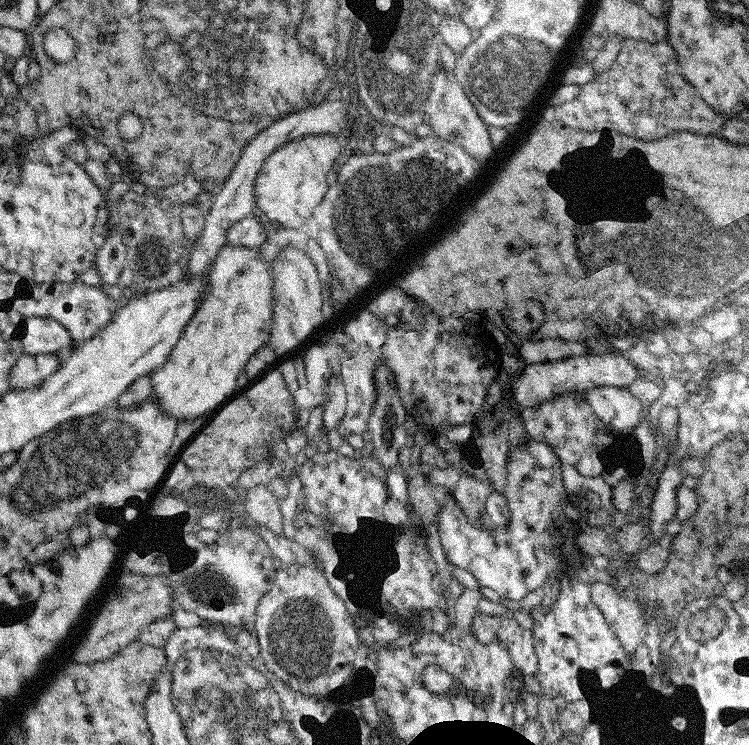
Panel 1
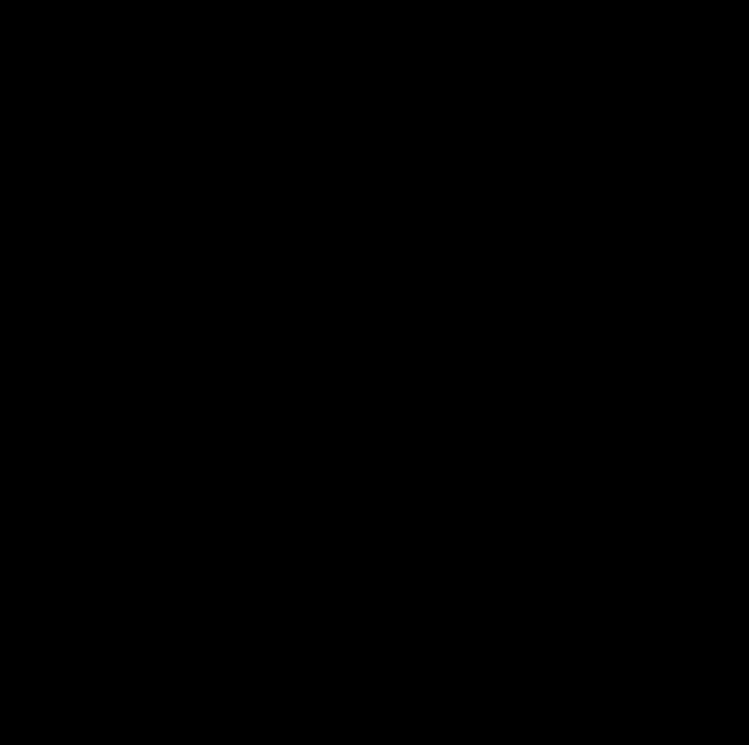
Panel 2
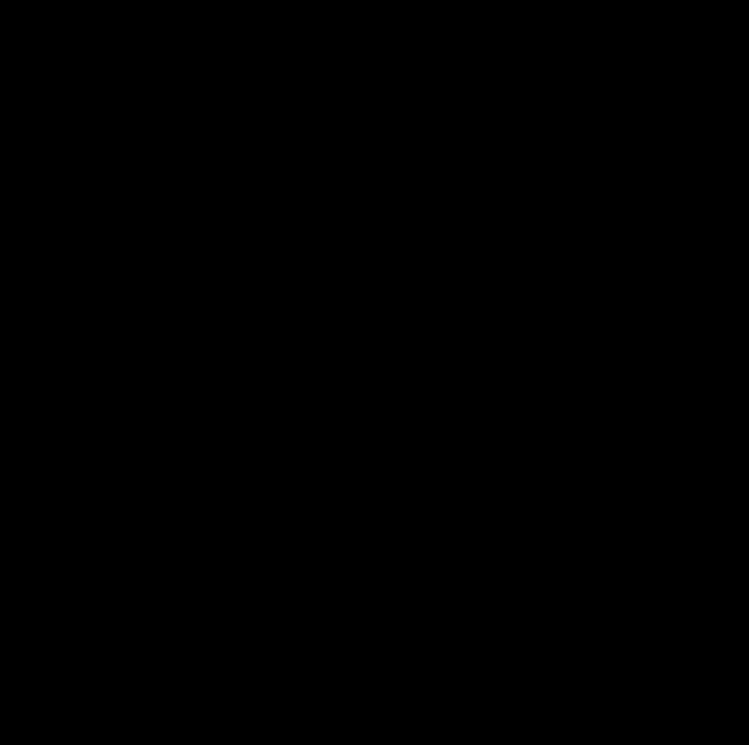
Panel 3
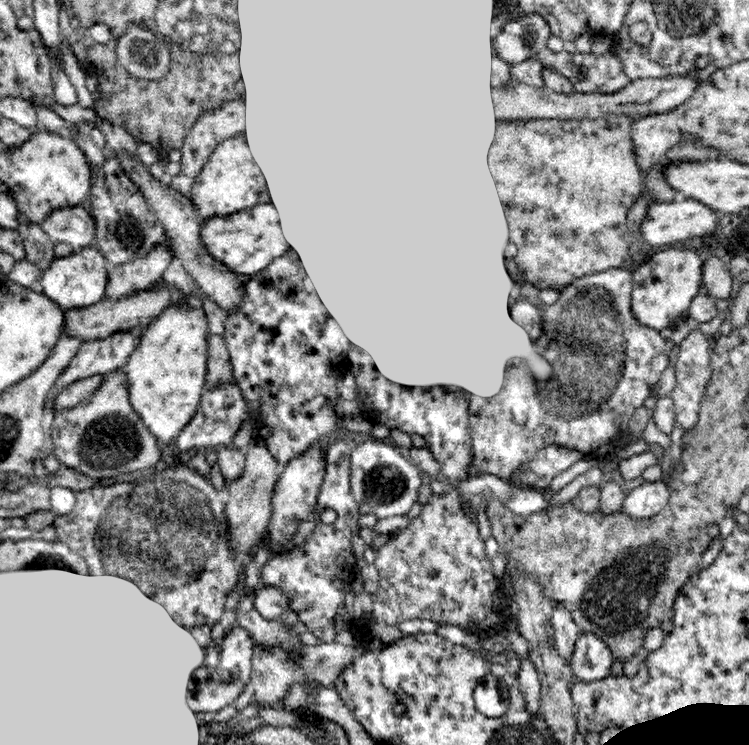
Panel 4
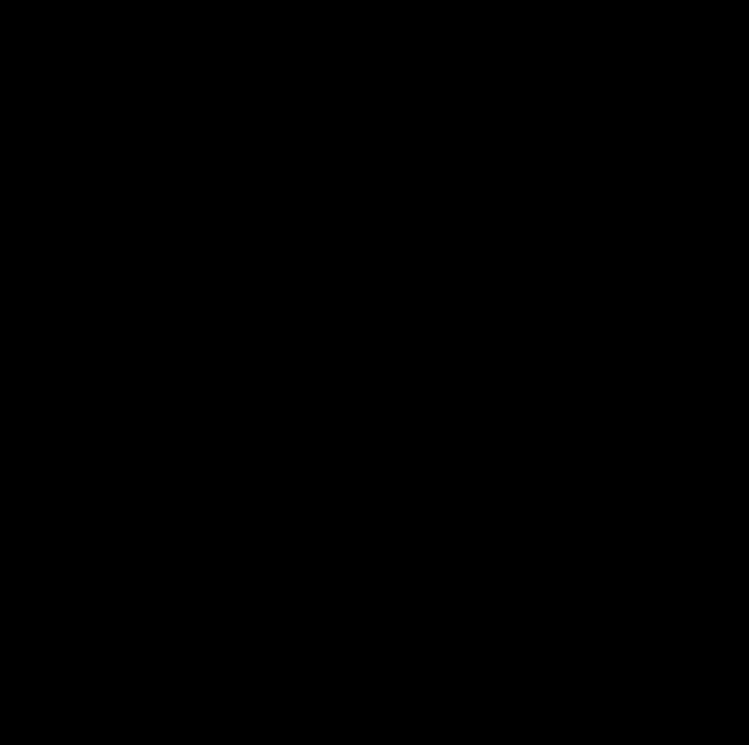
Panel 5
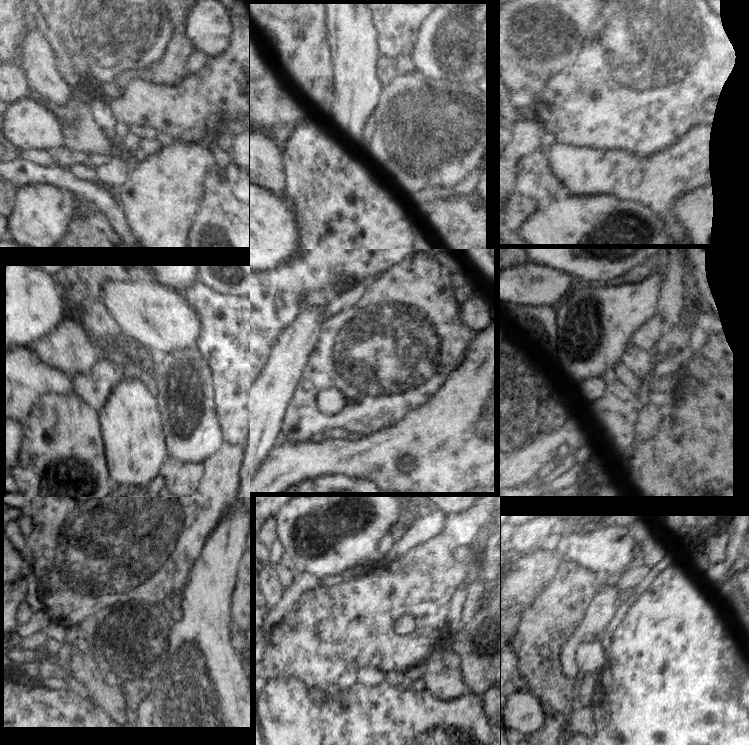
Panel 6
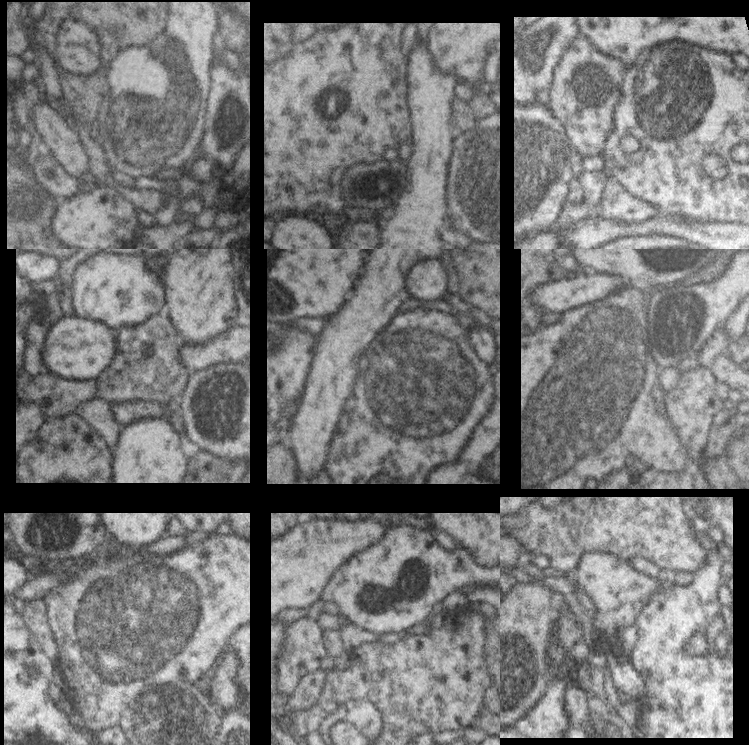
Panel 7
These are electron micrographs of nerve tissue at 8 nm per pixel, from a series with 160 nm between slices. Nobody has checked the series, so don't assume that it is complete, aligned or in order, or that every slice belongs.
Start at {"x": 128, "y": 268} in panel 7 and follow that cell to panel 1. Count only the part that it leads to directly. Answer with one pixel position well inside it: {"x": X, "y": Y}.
{"x": 40, "y": 335}

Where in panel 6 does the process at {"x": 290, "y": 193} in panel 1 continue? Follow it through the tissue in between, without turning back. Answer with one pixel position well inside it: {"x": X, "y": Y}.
{"x": 161, "y": 198}

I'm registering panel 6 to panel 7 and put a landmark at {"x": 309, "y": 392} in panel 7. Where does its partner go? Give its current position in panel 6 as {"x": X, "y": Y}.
{"x": 264, "y": 353}

